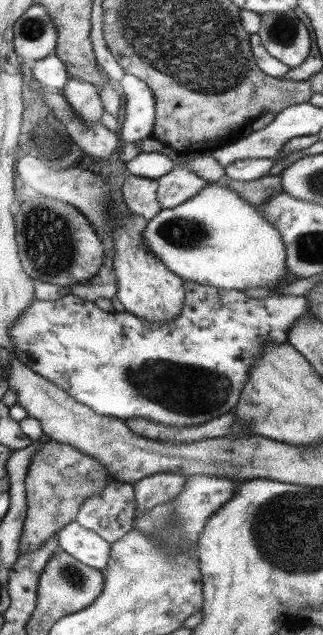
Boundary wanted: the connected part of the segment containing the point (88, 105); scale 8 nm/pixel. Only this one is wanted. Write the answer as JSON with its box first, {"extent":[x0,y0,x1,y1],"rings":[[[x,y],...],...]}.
{"extent":[62,77,103,125],"rings":[[[69,77],[64,85],[62,96],[87,124],[92,125],[94,122],[99,122],[103,106],[99,98],[99,91],[96,91],[94,85]]]}

